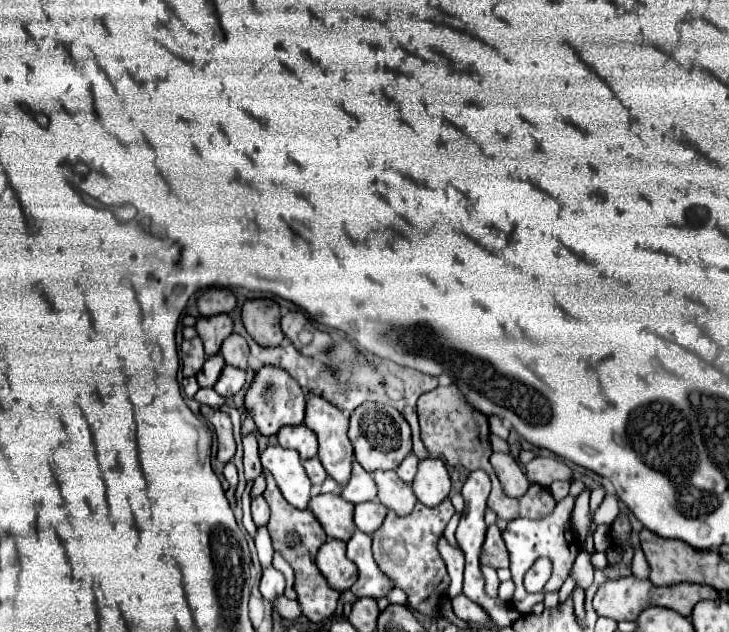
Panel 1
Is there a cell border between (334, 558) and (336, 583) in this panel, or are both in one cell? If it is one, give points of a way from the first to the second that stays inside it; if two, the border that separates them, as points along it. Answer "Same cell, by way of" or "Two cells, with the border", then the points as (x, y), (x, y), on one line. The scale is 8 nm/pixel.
Same cell, by way of (334, 571)

